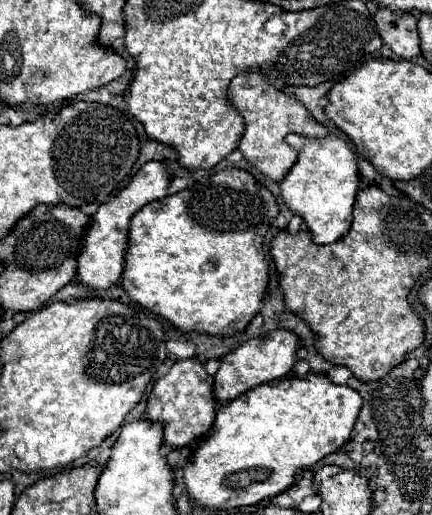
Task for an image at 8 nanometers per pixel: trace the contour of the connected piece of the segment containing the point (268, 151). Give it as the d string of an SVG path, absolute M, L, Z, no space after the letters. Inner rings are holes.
M241 72L237 78L233 78L229 86L229 100L233 102L233 106L239 110L239 114L245 120L245 134L239 142L239 150L253 166L257 166L261 174L265 174L267 178L275 182L281 182L285 178L285 174L297 162L297 156L299 156L299 152L285 142L285 136L289 132L313 136L313 138L329 134L327 126L317 122L303 102L271 86L261 72L251 72L251 74ZM257 76L261 76L263 80L257 82L255 80Z

